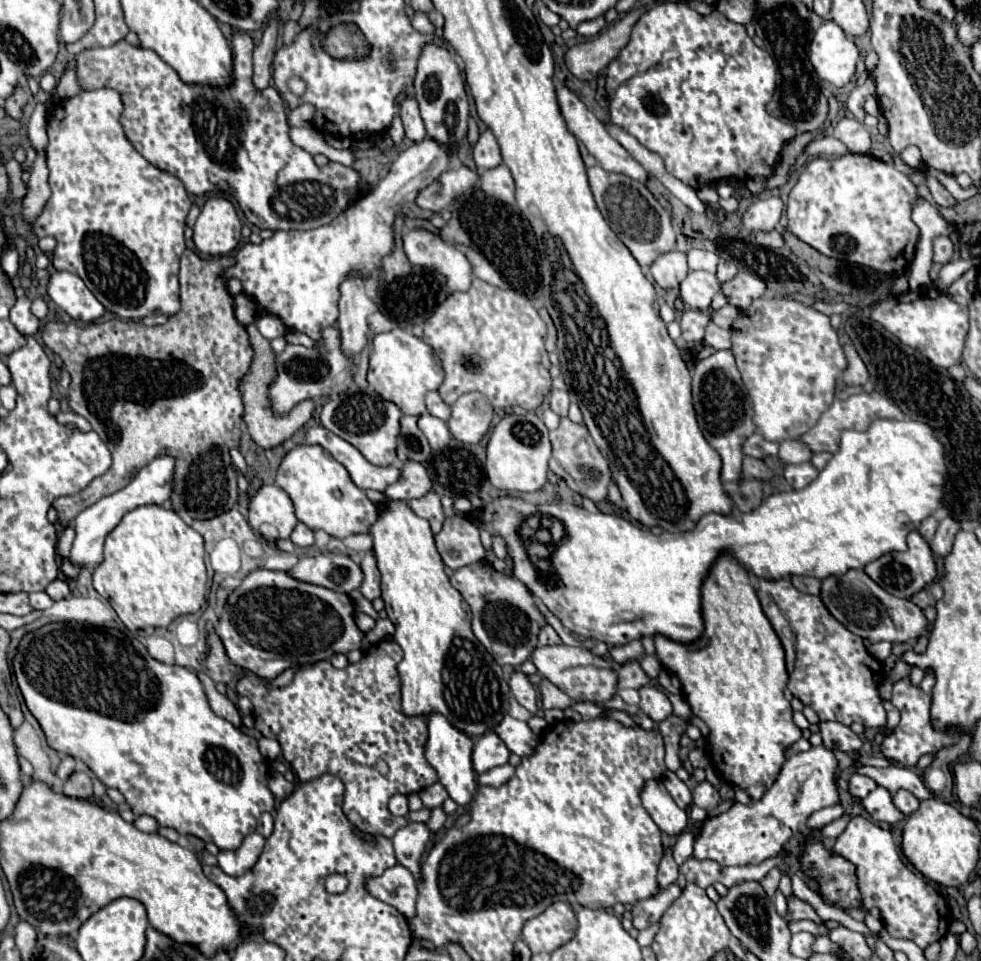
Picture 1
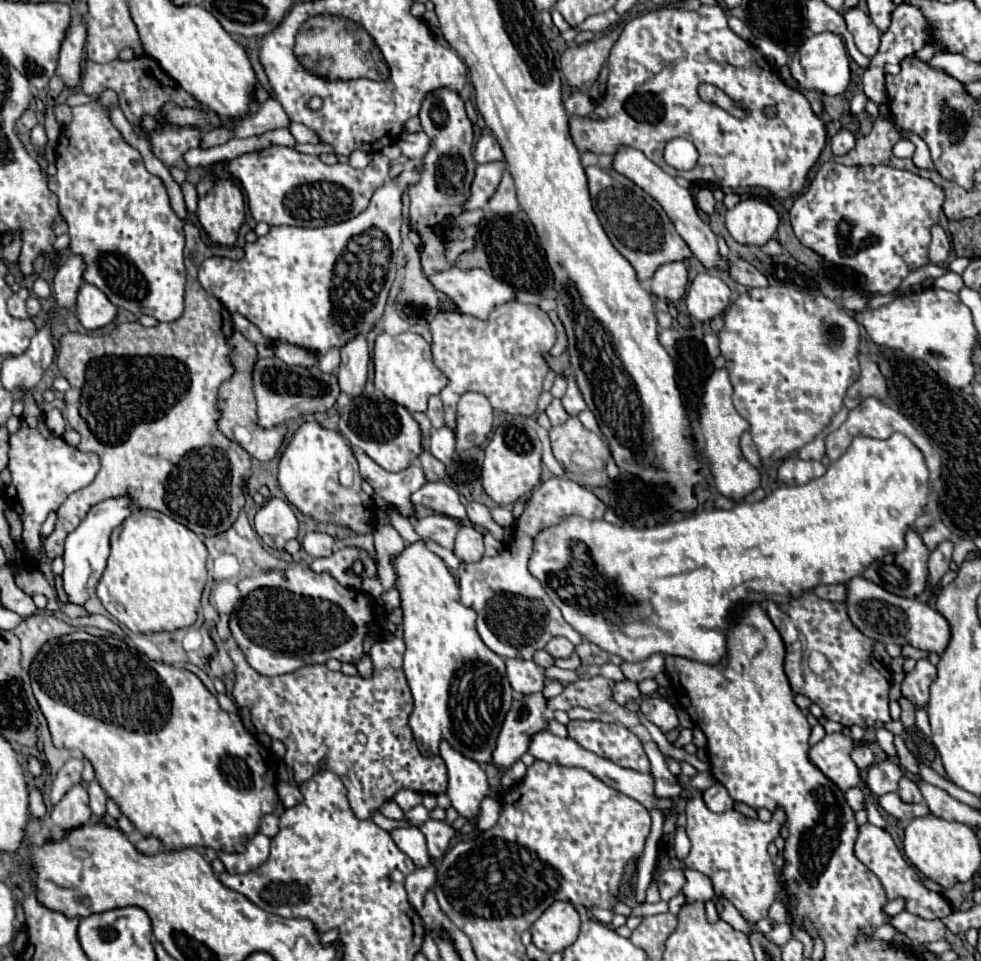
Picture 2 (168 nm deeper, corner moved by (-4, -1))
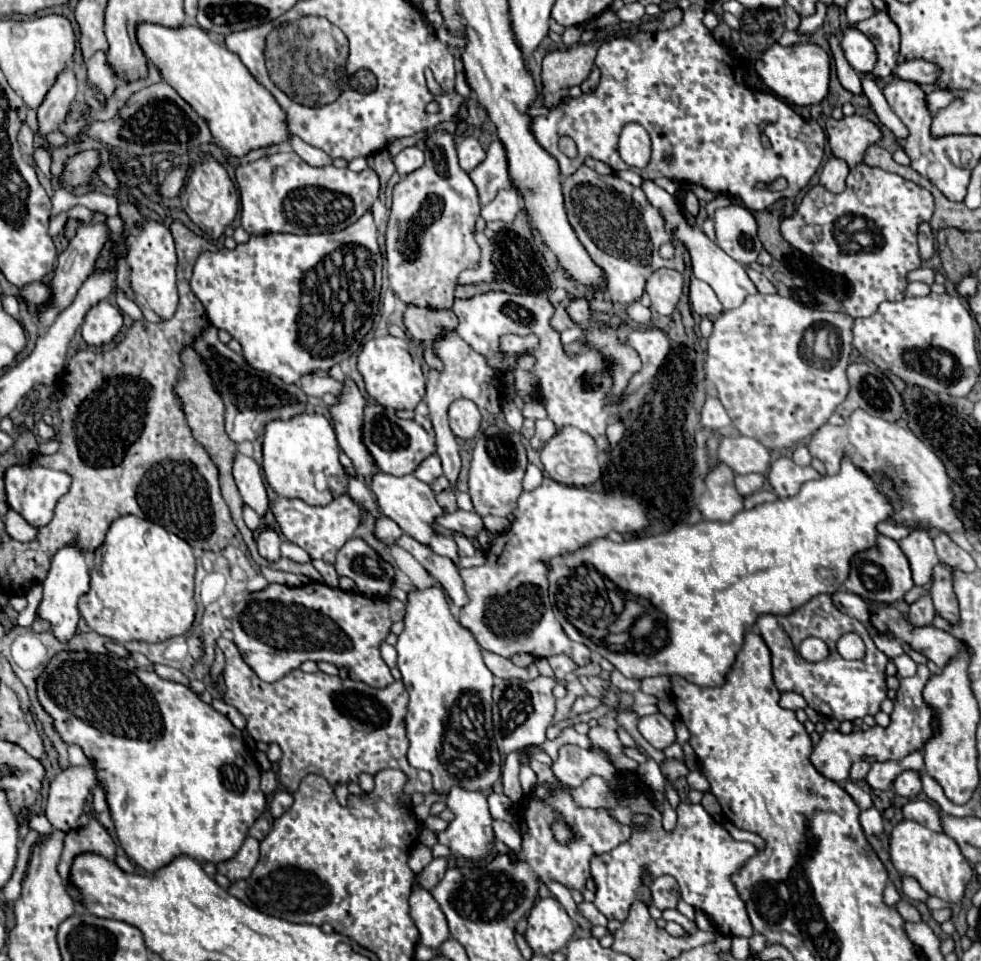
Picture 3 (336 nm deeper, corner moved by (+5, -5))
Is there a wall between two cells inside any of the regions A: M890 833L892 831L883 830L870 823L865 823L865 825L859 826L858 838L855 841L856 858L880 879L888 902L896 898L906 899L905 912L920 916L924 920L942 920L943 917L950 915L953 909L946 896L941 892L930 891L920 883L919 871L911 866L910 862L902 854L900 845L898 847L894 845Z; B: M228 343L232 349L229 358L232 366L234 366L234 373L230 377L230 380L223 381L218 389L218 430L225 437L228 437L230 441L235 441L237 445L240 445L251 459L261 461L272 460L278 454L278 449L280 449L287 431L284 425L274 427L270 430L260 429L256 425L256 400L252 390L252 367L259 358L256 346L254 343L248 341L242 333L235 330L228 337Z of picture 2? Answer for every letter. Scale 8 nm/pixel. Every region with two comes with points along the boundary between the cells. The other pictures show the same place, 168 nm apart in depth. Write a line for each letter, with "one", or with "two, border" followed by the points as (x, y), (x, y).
A: one
B: one

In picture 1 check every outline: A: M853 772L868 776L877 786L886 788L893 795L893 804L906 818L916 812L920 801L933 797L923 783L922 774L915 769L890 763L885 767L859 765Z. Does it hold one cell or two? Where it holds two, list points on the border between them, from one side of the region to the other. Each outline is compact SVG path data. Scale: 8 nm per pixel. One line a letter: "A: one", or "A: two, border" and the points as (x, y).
A: two, border (892, 794), (898, 789), (907, 789), (919, 801)

